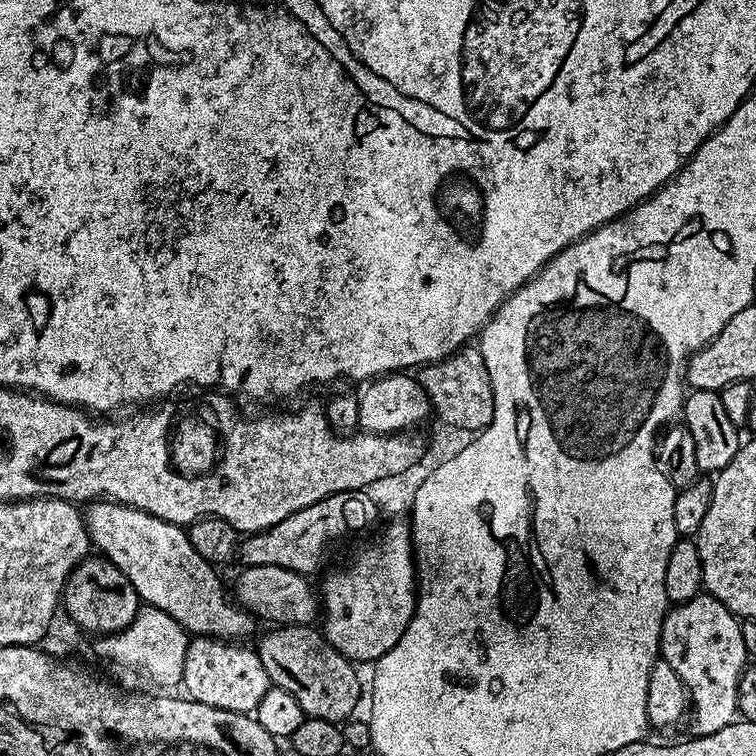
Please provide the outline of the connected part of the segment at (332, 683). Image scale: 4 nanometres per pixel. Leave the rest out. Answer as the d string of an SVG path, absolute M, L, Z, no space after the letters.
M282 624L267 630L254 651L266 666L269 681L286 694L294 694L294 702L302 706L305 717L322 718L331 724L344 722L360 704L357 665L334 650L323 631L312 624Z

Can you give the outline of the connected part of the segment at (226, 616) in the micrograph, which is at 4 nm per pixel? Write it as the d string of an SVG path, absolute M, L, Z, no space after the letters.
M107 498L91 501L82 515L91 547L130 578L147 607L170 614L189 634L211 634L236 642L251 630L252 613L244 611L231 595L224 596L224 584L216 577L217 569L195 552L181 525Z

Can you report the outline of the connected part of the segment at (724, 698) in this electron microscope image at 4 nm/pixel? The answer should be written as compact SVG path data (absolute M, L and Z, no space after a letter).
M697 594L686 602L669 607L664 614L662 634L660 635L660 656L670 662L674 674L682 678L690 701L690 721L692 736L709 736L726 726L730 726L738 716L738 690L740 676L749 663L746 646L742 646L741 621L732 615L732 611L713 596Z

